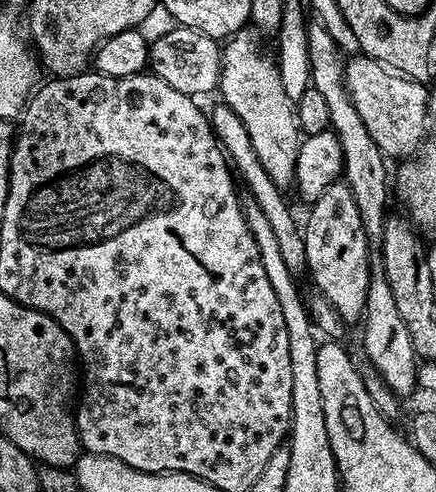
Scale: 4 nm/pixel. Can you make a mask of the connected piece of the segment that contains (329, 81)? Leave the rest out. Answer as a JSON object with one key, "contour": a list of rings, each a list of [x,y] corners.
{"contour":[[[316,23],[310,24],[309,28],[309,55],[310,55],[310,75],[312,77],[311,85],[315,90],[316,96],[319,96],[327,102],[327,112],[330,113],[331,119],[329,124],[331,132],[339,139],[341,144],[341,164],[343,166],[343,180],[349,186],[351,195],[355,195],[355,207],[359,207],[359,219],[363,219],[363,231],[369,240],[369,286],[367,287],[367,303],[365,304],[365,316],[363,318],[363,326],[365,325],[365,334],[362,335],[361,341],[365,344],[363,356],[367,358],[373,365],[375,371],[383,377],[383,382],[401,399],[405,399],[412,389],[418,388],[417,371],[419,368],[419,358],[417,353],[411,347],[411,335],[407,335],[407,326],[403,324],[403,319],[399,315],[399,310],[395,304],[395,298],[391,292],[391,283],[387,283],[385,278],[385,267],[381,258],[381,240],[383,239],[383,227],[385,226],[385,218],[390,212],[389,197],[391,201],[391,169],[387,164],[387,158],[382,153],[380,147],[375,143],[375,139],[371,139],[371,131],[367,131],[367,127],[363,123],[363,119],[359,119],[359,111],[355,111],[355,103],[351,103],[351,95],[345,86],[345,63],[346,58],[343,56],[341,49],[335,43],[335,39],[331,39],[331,35],[327,35],[327,27]]]}

